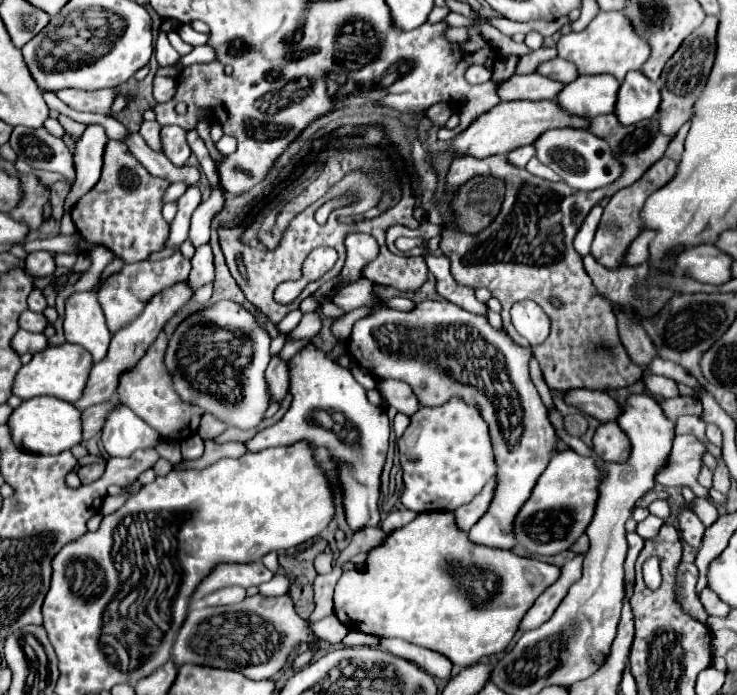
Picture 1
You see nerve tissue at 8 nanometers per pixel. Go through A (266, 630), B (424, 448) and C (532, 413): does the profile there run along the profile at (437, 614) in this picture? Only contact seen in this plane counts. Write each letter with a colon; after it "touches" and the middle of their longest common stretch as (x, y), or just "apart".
A: touches (333, 592)
B: touches (435, 510)
C: touches (484, 544)

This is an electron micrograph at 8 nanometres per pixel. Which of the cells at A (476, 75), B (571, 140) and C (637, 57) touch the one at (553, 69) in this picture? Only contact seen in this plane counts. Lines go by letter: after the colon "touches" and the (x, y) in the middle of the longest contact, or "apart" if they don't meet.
A: apart
B: apart
C: touches (571, 63)

